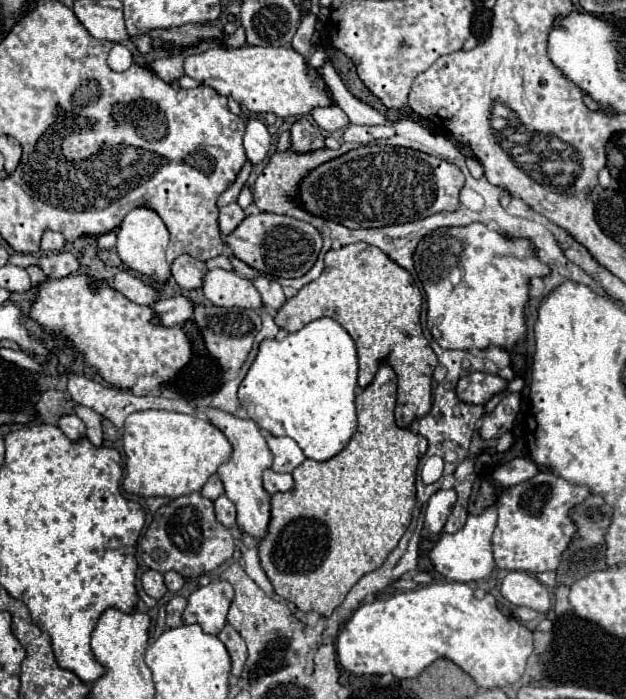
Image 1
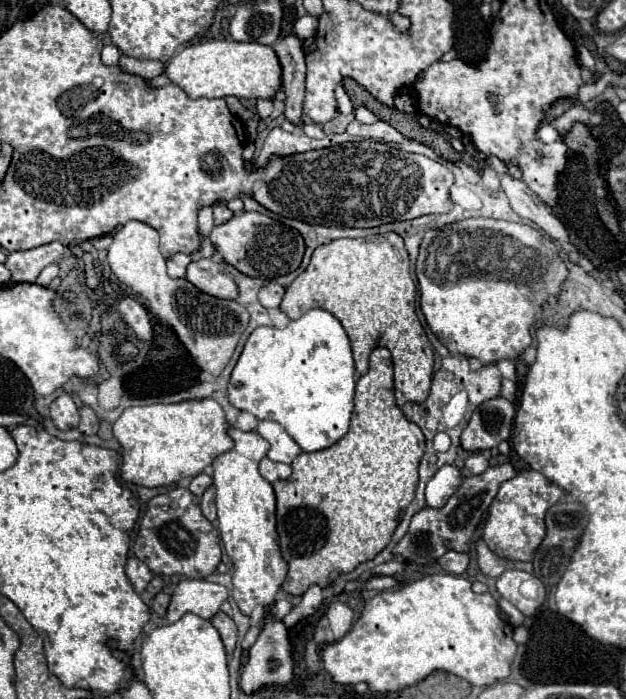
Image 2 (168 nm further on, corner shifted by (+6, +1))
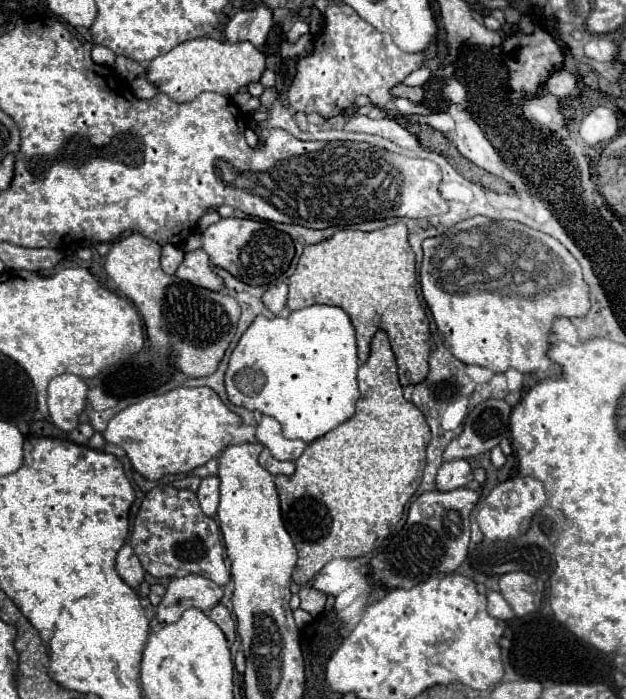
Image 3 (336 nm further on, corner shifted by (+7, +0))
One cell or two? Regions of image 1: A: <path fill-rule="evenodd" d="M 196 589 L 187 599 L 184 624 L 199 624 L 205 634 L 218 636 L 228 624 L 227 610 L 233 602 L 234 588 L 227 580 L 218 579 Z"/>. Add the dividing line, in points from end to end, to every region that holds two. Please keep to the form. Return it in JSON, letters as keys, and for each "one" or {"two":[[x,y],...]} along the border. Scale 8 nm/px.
{"A":"one"}

